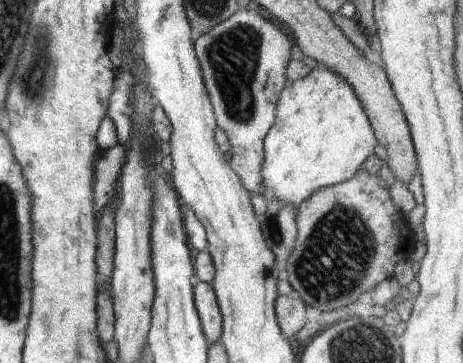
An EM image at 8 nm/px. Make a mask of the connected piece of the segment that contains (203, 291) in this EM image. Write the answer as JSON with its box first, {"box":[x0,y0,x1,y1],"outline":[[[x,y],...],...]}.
{"box":[191,275,223,345],"outline":[[[196,275],[191,280],[194,282],[193,299],[202,333],[209,345],[220,342],[223,322],[213,285],[197,280]]]}

